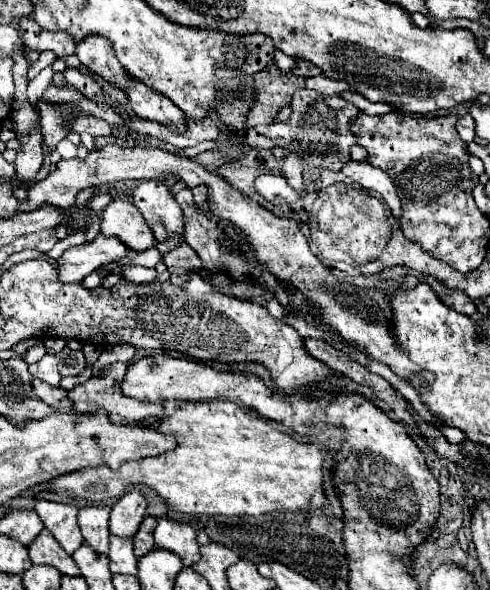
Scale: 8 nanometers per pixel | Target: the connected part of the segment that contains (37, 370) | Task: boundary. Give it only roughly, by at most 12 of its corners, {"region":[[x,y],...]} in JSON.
{"region":[[55,356],[29,364],[29,372],[47,384],[61,380]]}

